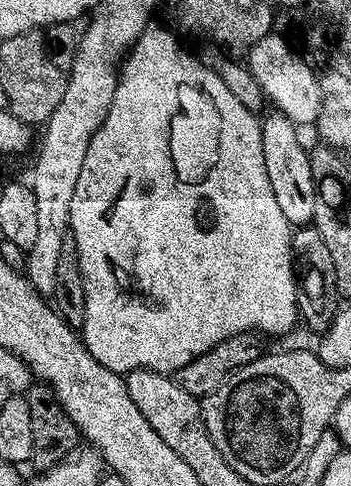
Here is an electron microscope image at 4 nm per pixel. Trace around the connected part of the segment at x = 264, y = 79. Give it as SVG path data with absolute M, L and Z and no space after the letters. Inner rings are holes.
M272 32L270 34L265 35L261 40L257 40L257 44L249 51L249 59L251 58L251 62L249 61L249 69L251 71L252 76L254 76L260 85L263 88L263 93L266 95L268 99L273 103L276 102L276 106L280 113L286 114L288 118L291 119L292 122L296 124L302 124L302 122L311 122L311 124L318 123L319 121L319 113L321 112L321 108L323 107L323 93L321 92L321 88L319 87L319 76L315 73L310 61L306 57L300 56L298 58L295 54L287 54L287 42L282 38L278 32Z

